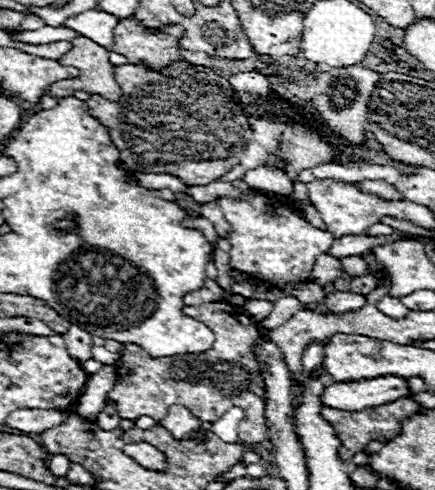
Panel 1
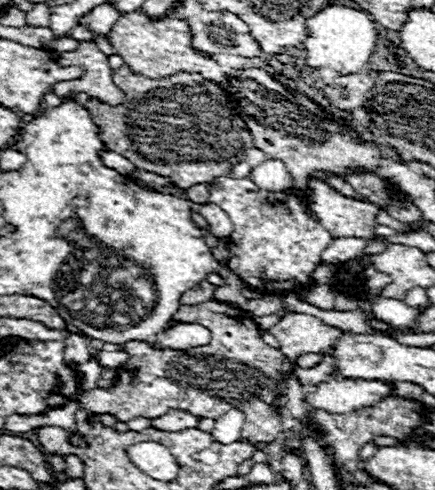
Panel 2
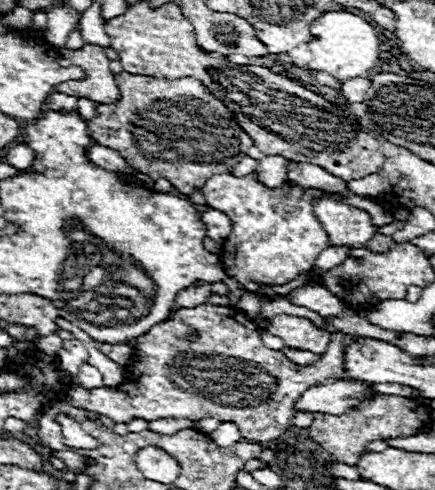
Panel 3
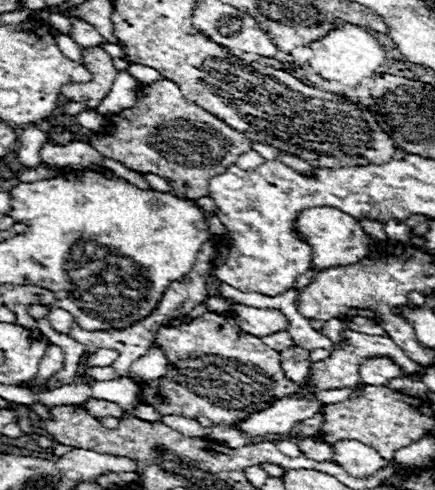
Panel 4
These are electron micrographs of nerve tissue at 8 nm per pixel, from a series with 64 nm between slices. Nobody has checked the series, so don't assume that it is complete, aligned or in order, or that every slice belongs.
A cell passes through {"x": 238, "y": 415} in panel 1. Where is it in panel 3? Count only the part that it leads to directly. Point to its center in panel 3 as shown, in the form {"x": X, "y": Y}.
{"x": 227, "y": 434}

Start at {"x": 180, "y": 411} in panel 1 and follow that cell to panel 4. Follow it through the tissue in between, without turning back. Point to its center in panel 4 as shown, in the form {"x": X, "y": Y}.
{"x": 148, "y": 414}

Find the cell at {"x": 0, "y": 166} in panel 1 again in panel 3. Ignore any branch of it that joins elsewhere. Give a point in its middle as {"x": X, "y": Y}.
{"x": 20, "y": 157}

